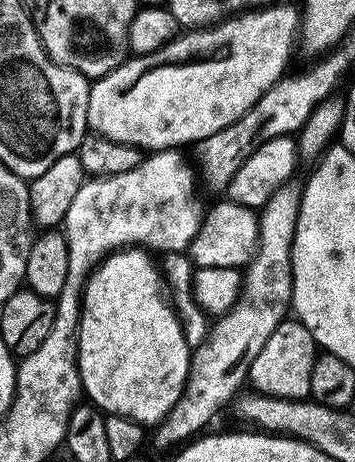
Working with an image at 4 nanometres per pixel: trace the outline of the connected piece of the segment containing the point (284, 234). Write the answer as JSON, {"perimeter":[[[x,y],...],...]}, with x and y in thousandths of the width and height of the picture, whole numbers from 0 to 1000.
{"perimeter":[[[823,398],[786,400],[730,455],[732,519],[721,524],[721,545],[710,550],[682,600],[682,647],[668,649],[600,701],[608,706],[597,723],[555,755],[549,749],[535,773],[530,825],[518,831],[518,857],[437,922],[445,961],[496,963],[504,955],[521,957],[566,939],[569,929],[606,907],[608,892],[679,848],[676,831],[699,825],[699,799],[727,760],[738,760],[738,742],[749,742],[772,708],[814,684],[823,656],[823,519],[834,506],[851,416],[842,398]]]}

